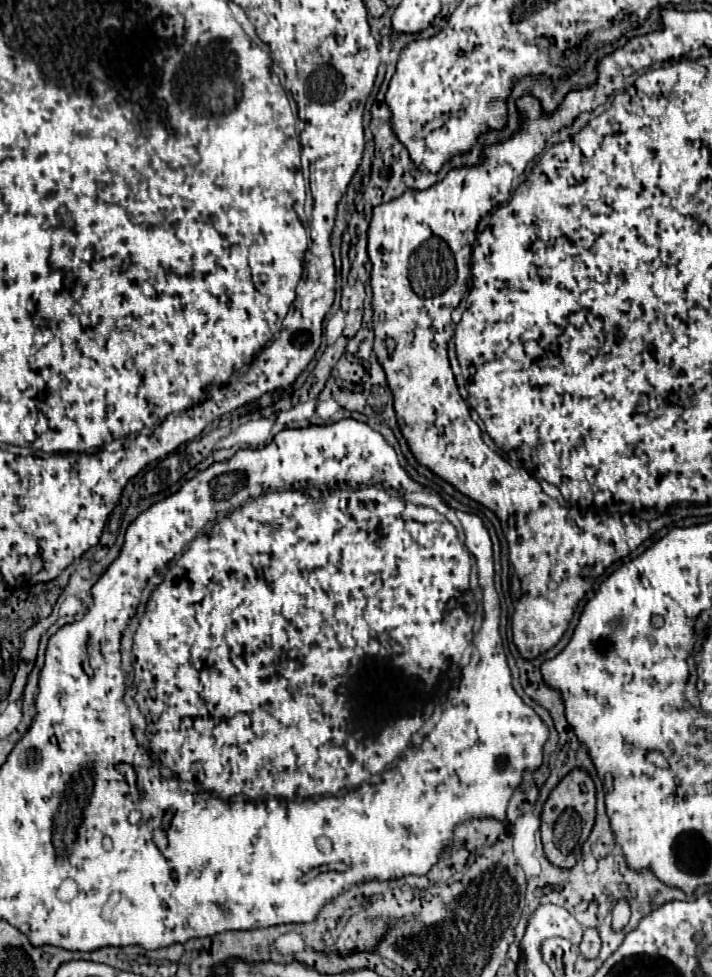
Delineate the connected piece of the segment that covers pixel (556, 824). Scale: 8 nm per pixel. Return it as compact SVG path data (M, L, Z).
M574 768L570 774L566 774L560 784L552 790L550 798L544 804L542 812L542 844L544 854L554 866L560 868L572 868L576 864L576 852L580 852L584 840L588 838L596 816L596 788L590 778L590 774L582 768Z

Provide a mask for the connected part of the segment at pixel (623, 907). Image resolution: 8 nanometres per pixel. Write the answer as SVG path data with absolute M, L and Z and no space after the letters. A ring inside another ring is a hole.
M618 900L616 904L614 904L614 910L612 910L612 926L616 928L616 930L620 930L620 928L624 928L626 924L628 924L628 920L630 920L630 904L628 904L628 900Z

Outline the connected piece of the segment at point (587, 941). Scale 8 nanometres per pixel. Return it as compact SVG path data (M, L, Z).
M588 928L588 930L584 933L581 944L579 945L581 953L589 959L595 959L598 956L598 952L600 952L600 944L602 944L602 940L600 940L600 934L598 934L598 930L592 930L592 928Z

